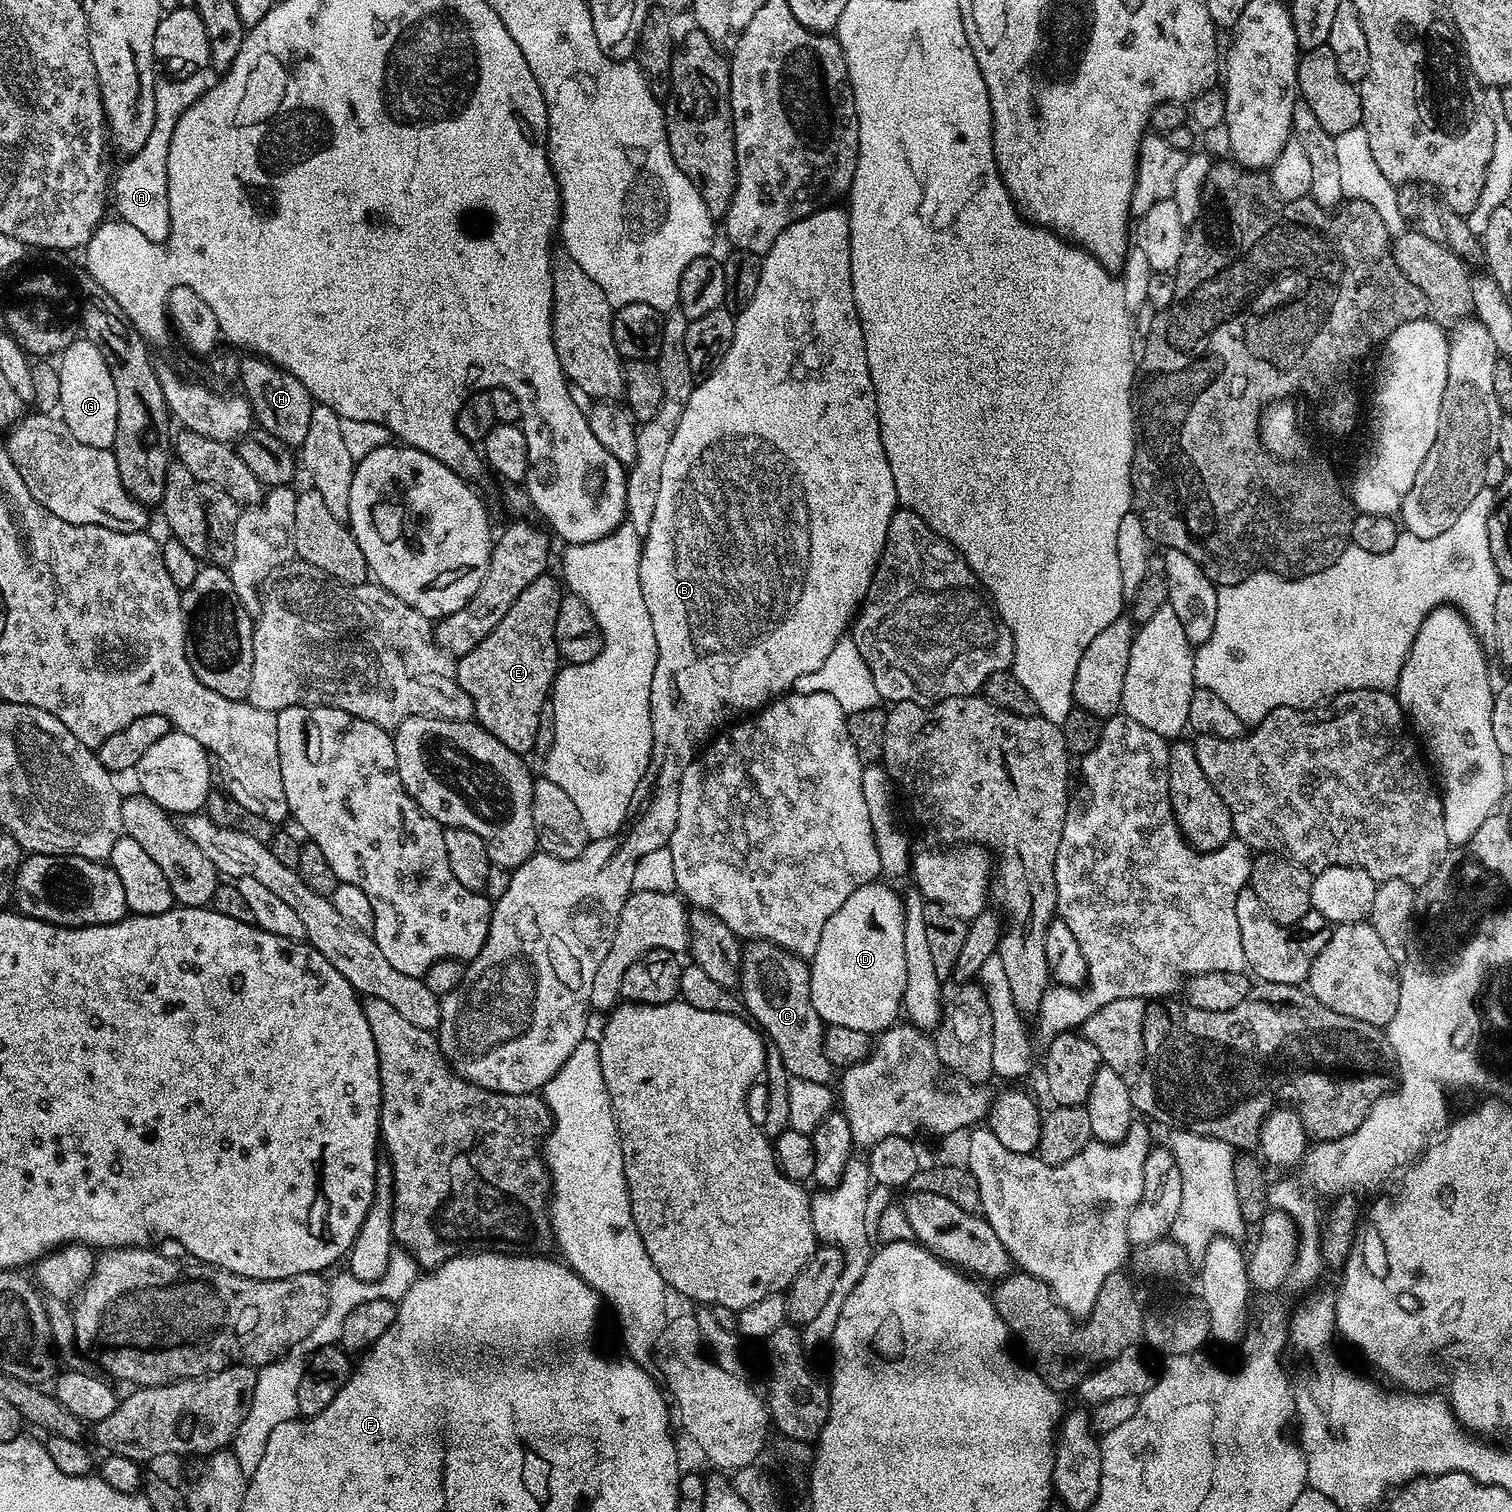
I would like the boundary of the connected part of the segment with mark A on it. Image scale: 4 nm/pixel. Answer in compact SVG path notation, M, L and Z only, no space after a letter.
M192 70L187 73L181 80L168 80L157 83L156 93L154 94L154 102L156 103L156 121L154 128L150 130L150 136L146 138L146 144L142 146L142 150L131 153L127 157L128 160L121 168L120 173L114 176L114 208L116 204L116 212L137 232L137 237L148 240L152 244L162 244L167 240L170 234L170 198L168 197L168 187L166 186L166 158L170 150L170 138L174 134L174 126L178 122L178 118L185 110L194 103L198 97L208 91L210 80L204 77L205 73L200 70Z

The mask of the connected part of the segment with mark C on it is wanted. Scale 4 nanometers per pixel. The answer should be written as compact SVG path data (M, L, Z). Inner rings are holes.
M768 940L747 941L743 950L738 995L746 1012L748 1008L747 1015L770 1043L778 1046L791 1079L831 1085L834 1067L823 1052L826 1025L811 1001L809 961Z

